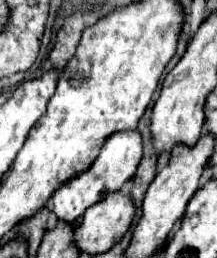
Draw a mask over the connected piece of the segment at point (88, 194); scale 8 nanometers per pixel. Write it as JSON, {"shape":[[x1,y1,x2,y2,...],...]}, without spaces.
{"shape":[[120,131,120,133,110,135,106,139,98,159,94,161,94,165,86,173,78,175,76,179,70,179,70,183,64,183,54,193,54,197,50,201,52,203,52,213,60,221,74,225,90,205,104,199,106,193,120,191,122,185,132,179,132,175,136,173,136,167,140,163,140,157,142,157,142,137,140,137,138,131]]}

